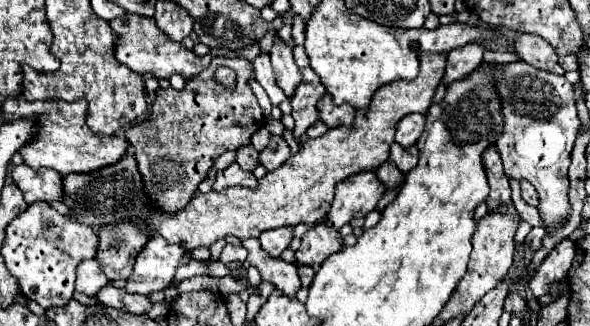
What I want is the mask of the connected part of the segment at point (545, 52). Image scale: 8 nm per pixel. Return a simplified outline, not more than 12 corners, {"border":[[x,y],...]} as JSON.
{"border":[[519,35],[519,57],[543,71],[563,75],[547,41]]}

